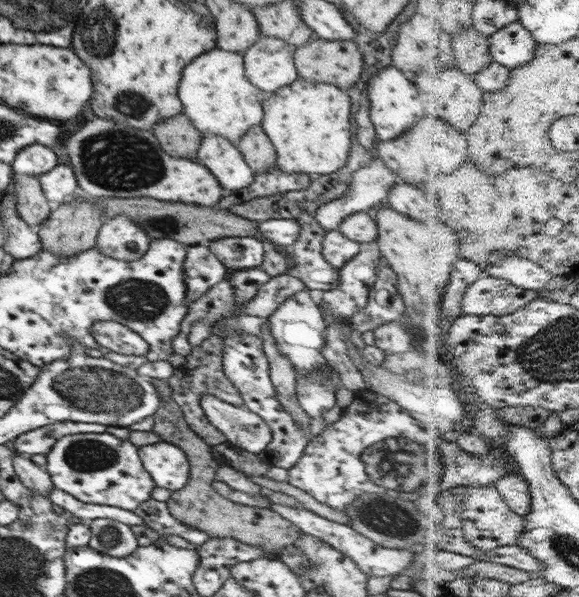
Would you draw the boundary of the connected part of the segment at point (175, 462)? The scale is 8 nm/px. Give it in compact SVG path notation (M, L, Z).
M162 440L138 447L142 464L155 486L176 492L190 480L190 464L178 444Z

